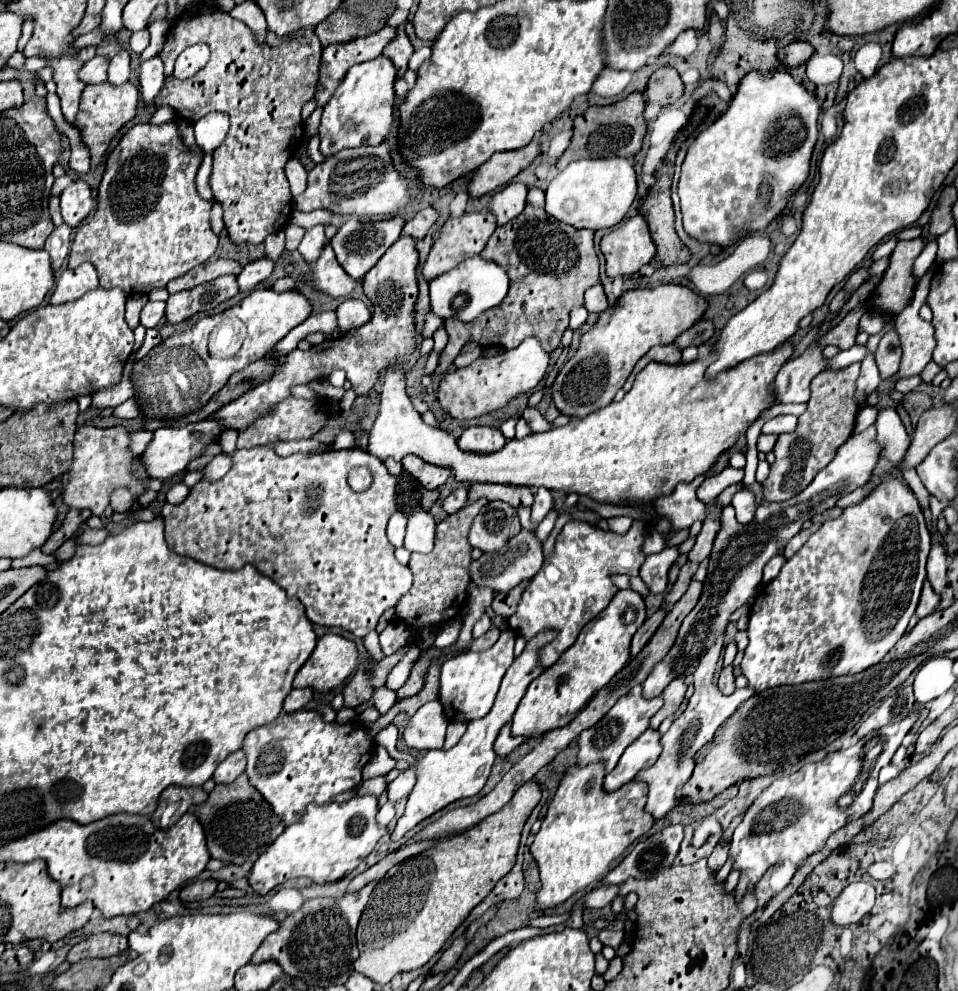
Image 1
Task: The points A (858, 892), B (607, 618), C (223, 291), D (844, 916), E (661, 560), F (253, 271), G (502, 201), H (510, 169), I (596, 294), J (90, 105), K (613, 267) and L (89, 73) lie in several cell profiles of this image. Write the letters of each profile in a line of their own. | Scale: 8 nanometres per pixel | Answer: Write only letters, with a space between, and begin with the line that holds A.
A D
B
C
E
F
G
H
I
J
K
L

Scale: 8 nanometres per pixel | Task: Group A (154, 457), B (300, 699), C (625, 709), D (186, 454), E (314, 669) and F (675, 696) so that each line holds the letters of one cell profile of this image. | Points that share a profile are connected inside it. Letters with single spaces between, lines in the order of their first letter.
A D
B
C
E
F

